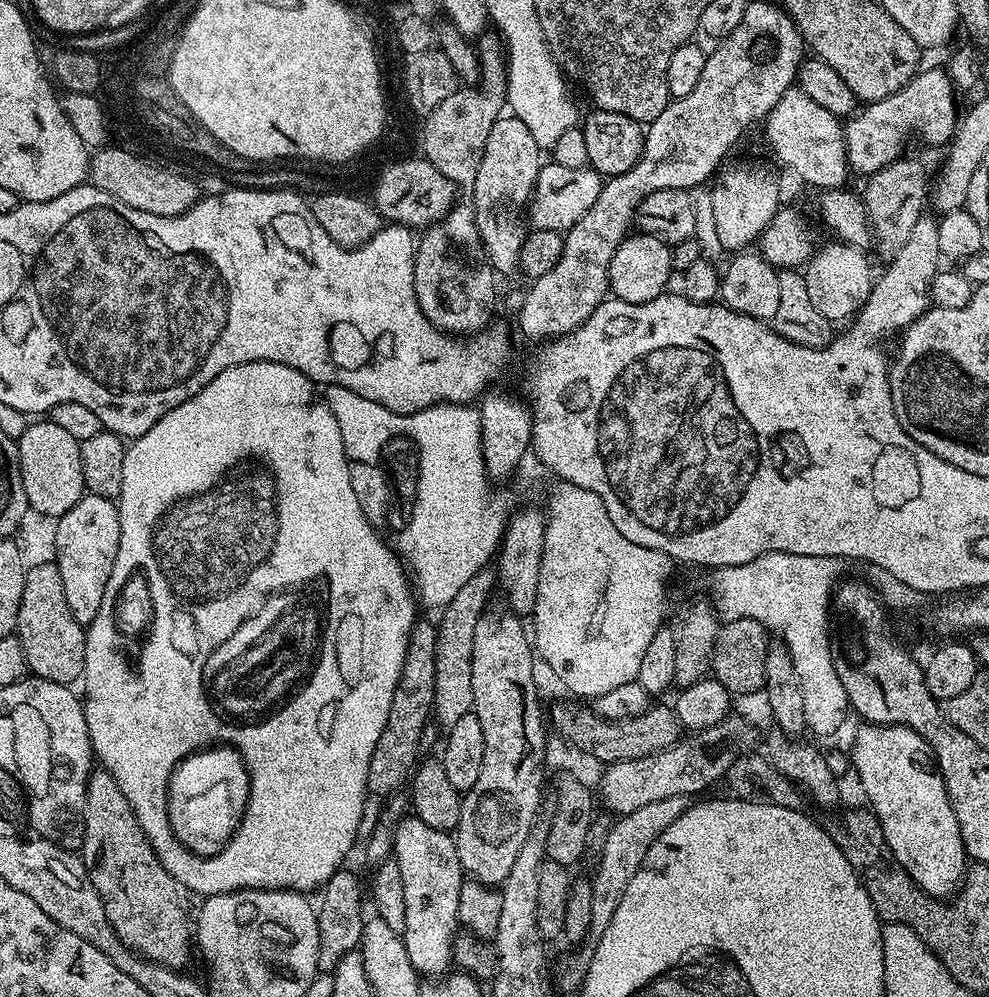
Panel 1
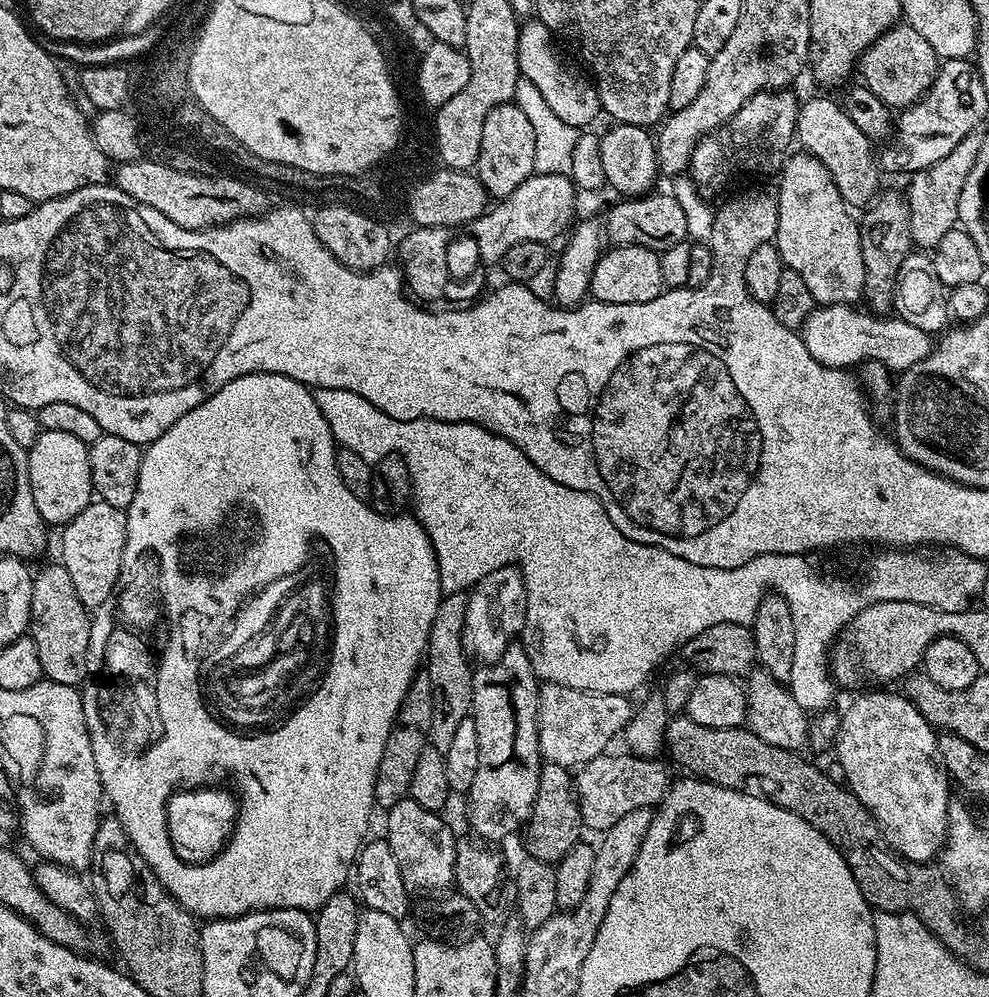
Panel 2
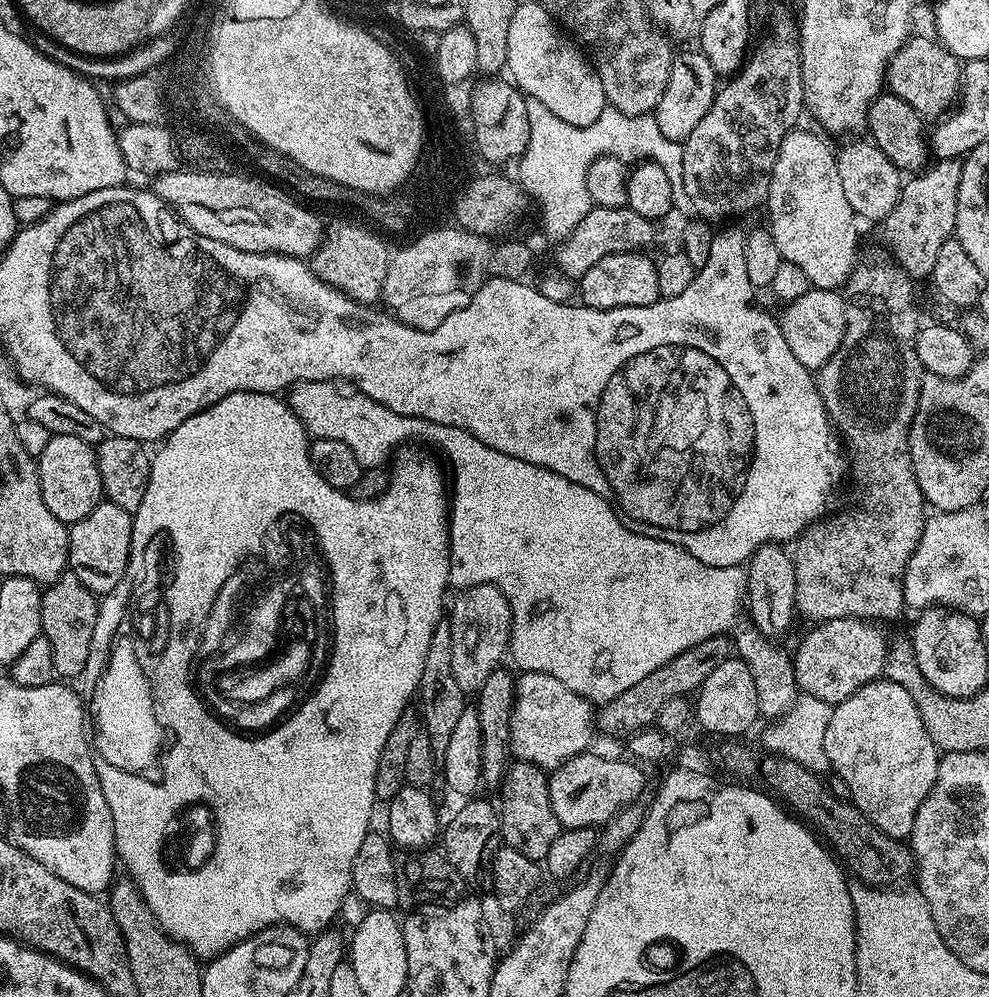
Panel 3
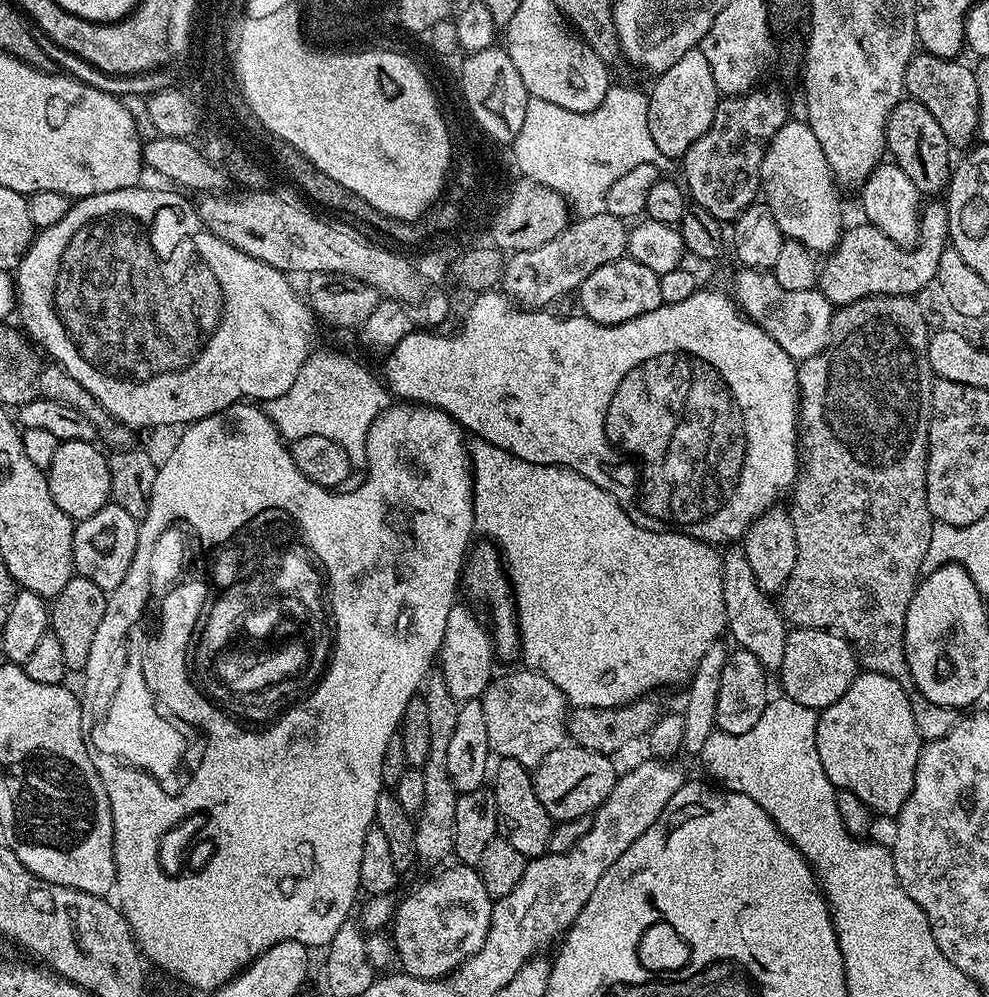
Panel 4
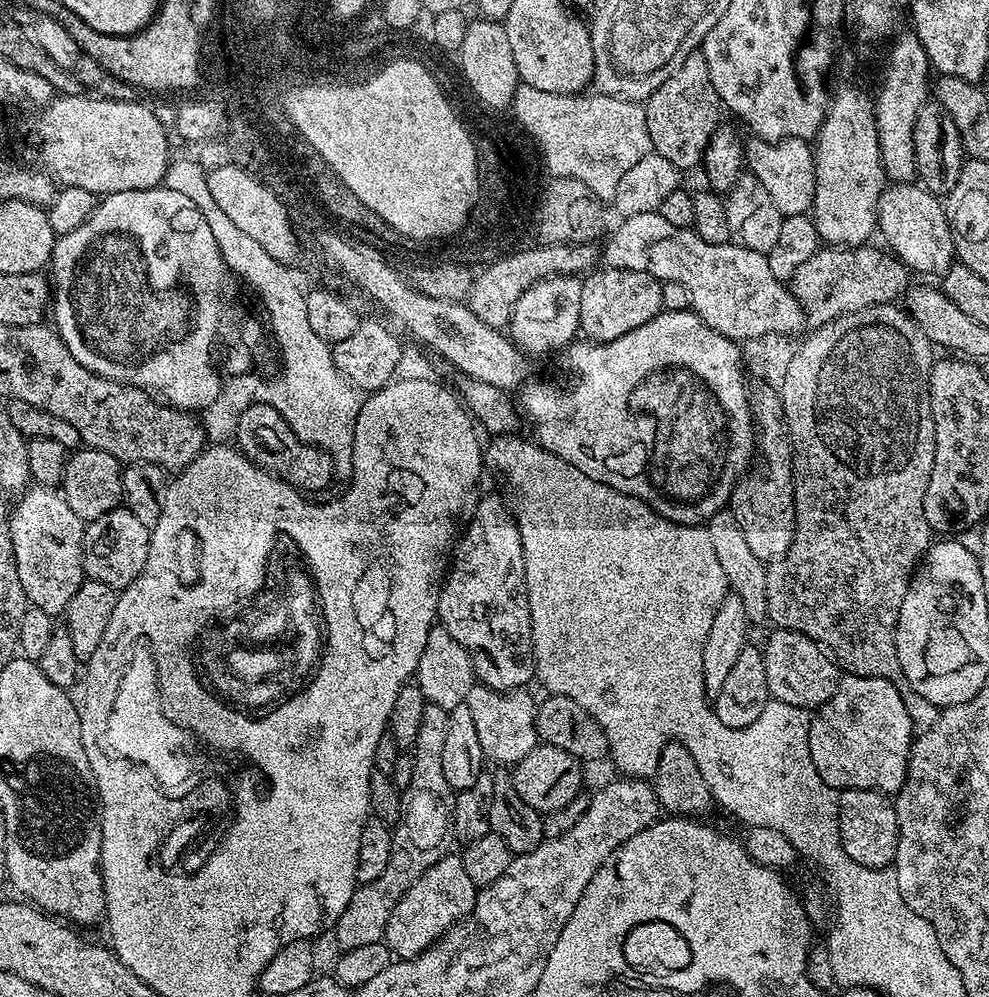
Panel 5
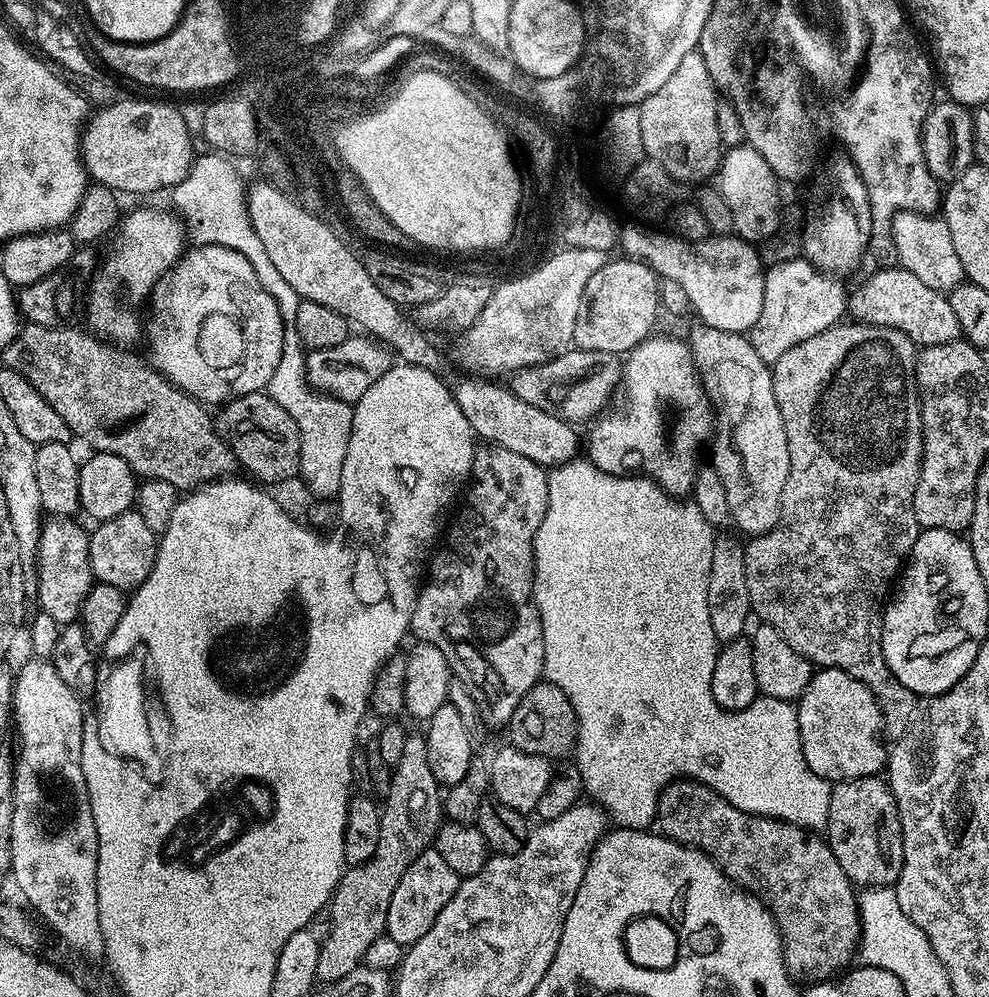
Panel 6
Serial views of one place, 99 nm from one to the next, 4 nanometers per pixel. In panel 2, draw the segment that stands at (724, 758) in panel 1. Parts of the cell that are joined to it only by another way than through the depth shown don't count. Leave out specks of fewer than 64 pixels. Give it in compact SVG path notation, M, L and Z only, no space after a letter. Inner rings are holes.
M603 754L593 758L575 773L576 805L580 807L580 818L585 829L593 828L603 834L618 818L639 808L655 809L670 787L668 768L656 758L641 758L631 754L610 756Z

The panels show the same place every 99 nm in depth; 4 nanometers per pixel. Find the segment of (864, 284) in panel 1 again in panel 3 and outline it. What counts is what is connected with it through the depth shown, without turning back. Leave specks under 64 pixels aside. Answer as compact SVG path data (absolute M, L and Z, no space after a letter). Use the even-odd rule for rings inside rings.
M795 128L787 134L780 144L780 150L774 164L773 171L771 172L771 182L769 184L769 194L766 201L766 209L768 208L769 220L768 229L774 238L776 247L779 250L781 259L785 263L797 265L804 274L806 274L809 283L820 289L830 289L836 290L843 287L851 276L853 269L856 267L858 259L856 260L856 254L858 252L858 217L854 212L853 208L850 206L850 202L846 199L846 194L843 193L842 178L839 177L838 164L836 160L835 151L831 149L827 142L820 138L818 135L808 131L802 130L803 128Z

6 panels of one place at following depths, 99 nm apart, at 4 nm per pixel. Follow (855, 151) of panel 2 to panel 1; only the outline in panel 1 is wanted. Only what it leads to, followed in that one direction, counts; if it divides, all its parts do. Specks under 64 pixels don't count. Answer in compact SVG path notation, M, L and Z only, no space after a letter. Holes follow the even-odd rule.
M793 86L786 90L786 94L782 94L782 98L778 98L778 106L774 106L774 110L766 117L764 126L773 154L794 175L813 184L816 190L845 187L844 179L850 176L850 169L841 117L830 114L830 110L818 106L818 102L811 100L800 87Z

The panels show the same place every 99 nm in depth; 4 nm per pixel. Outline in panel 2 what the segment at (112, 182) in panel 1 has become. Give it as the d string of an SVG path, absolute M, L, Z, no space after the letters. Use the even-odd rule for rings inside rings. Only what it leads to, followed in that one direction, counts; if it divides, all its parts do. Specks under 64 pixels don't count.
M121 163L116 169L116 187L130 194L130 198L146 206L154 206L154 210L158 210L158 214L166 214L174 226L182 226L186 230L214 228L245 216L259 216L266 208L263 194L251 188L248 185L251 183L233 175L204 176L145 163Z

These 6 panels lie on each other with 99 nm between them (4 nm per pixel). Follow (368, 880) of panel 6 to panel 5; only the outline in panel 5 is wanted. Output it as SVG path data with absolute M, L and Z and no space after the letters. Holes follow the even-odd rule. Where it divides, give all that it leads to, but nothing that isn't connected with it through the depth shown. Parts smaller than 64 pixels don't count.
M425 703L422 710L422 726L418 726L418 738L410 751L414 758L414 774L410 774L410 784L403 789L400 800L400 821L392 828L392 853L390 862L386 862L386 870L374 882L361 884L350 898L350 906L342 910L342 918L338 918L334 935L341 949L354 946L370 946L370 942L381 942L384 931L390 922L390 914L394 914L394 906L426 874L434 862L449 855L454 845L454 802L456 792L446 782L446 774L442 774L442 750L446 743L446 726L448 725L448 709Z

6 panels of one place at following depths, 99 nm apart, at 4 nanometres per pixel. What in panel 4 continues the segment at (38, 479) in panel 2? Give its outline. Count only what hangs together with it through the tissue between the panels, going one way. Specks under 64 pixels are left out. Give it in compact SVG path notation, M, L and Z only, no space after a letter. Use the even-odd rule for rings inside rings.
M62 440L46 470L54 502L58 502L62 514L74 522L90 518L90 514L98 514L98 510L105 508L112 498L108 456L100 453L96 446L90 440Z

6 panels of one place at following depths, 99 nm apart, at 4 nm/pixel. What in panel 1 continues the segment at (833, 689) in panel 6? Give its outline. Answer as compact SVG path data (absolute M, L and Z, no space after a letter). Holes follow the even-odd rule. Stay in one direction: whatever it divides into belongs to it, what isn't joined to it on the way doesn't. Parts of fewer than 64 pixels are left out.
M865 723L864 728L860 728L856 732L856 737L852 740L852 764L856 767L856 776L860 779L860 788L864 791L867 807L875 812L876 817L880 820L882 826L882 834L886 838L886 842L890 846L890 850L894 854L894 858L906 870L906 874L920 887L923 892L937 898L955 897L958 889L961 887L964 873L966 871L966 853L964 851L964 843L962 842L962 834L958 826L958 818L952 809L952 803L948 797L948 791L944 785L944 779L939 768L936 767L936 758L932 754L932 747L926 742L926 738L922 738L922 734L918 734L914 730L902 727L900 724L869 724Z

